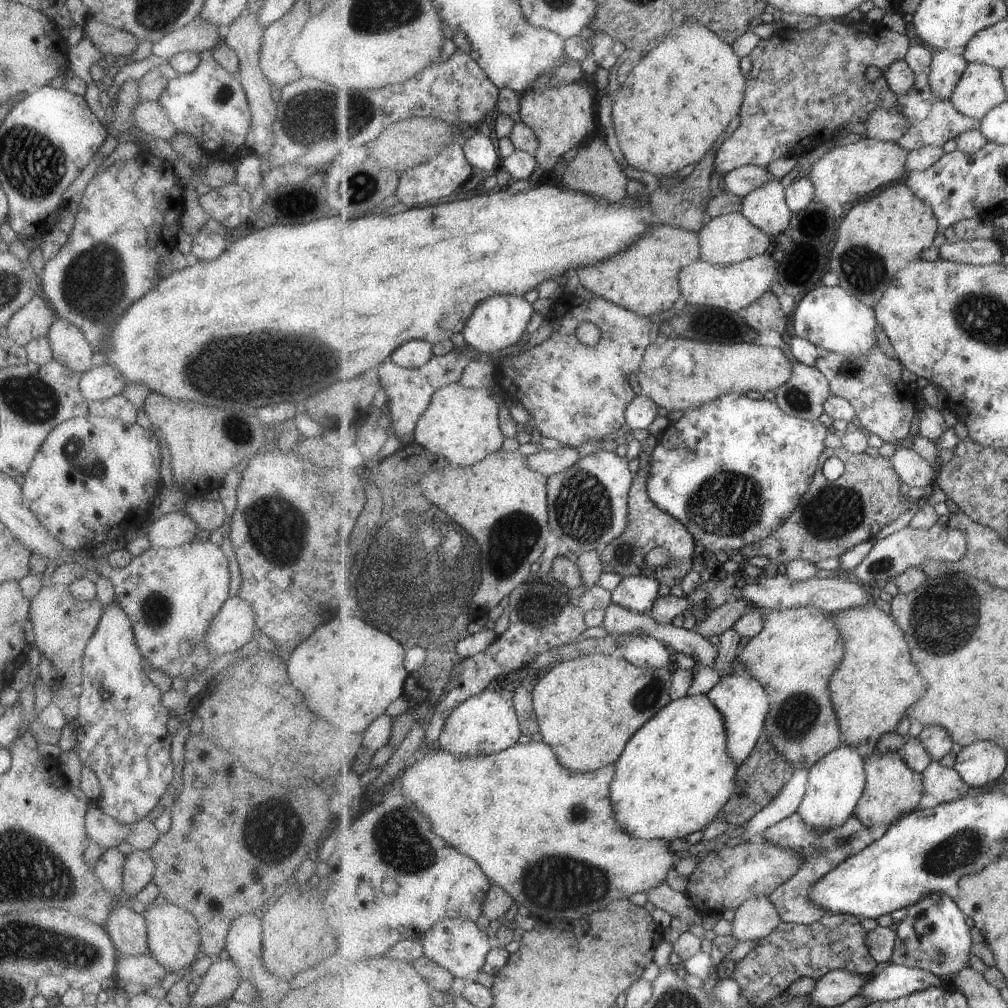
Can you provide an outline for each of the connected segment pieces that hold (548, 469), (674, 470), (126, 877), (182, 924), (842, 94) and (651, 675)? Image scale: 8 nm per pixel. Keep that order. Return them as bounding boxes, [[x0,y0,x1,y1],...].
[[526,446,580,478],[648,393,833,551],[122,849,154,899],[142,902,199,973],[713,20,911,176],[531,654,674,773]]

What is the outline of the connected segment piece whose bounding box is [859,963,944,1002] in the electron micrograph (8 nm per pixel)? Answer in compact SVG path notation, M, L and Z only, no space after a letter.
M888 963L871 976L859 994L875 1002L890 1001L943 984L942 978L932 972Z

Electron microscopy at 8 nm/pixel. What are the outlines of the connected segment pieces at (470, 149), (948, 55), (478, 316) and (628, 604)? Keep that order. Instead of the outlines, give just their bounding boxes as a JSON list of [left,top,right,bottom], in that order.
[[465,132,501,172],[929,49,969,100],[462,295,533,358],[612,575,660,613]]

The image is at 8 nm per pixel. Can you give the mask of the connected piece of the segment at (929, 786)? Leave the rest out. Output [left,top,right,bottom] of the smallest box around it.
[922,761,974,803]

